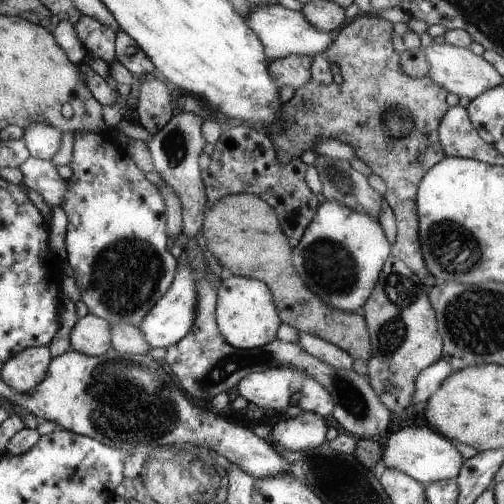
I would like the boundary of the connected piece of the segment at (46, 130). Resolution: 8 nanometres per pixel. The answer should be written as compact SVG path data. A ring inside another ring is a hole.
M38 122L25 130L22 139L31 157L51 160L61 148L62 136L54 126Z

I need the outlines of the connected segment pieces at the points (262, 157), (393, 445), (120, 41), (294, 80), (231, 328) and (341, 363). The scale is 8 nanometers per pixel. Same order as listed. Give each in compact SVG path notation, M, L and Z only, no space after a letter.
M232 123L224 128L210 157L212 160L209 166L201 171L208 203L234 193L262 196L262 200L270 200L270 204L278 208L278 218L285 236L294 240L294 244L301 240L306 226L309 227L317 215L316 208L320 206L318 196L312 198L312 192L304 182L308 168L301 159L291 159L286 166L280 164L282 158L277 154L268 134L260 134L244 123Z
M408 426L395 434L391 432L382 446L381 460L388 469L395 469L409 478L428 487L437 481L456 479L460 468L465 462L460 452L455 448L454 442L446 439L440 433L433 431L430 426Z
M122 30L117 32L116 39L117 60L136 76L144 76L155 72L155 65L150 58L142 52L138 44Z
M287 55L269 64L269 72L273 74L273 80L278 88L292 86L296 90L311 80L312 57L309 55Z
M224 275L218 288L217 301L217 325L233 348L253 351L265 347L276 338L281 318L274 296L264 282L249 277Z
M300 333L296 344L307 354L322 360L325 364L338 369L351 370L355 362L344 350L337 348L330 342L324 341L319 337L314 337L309 333Z

